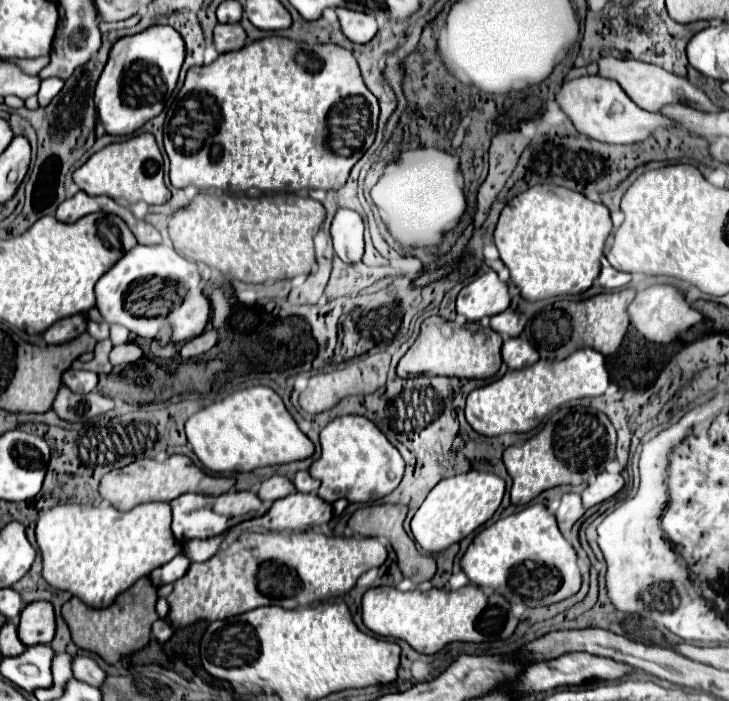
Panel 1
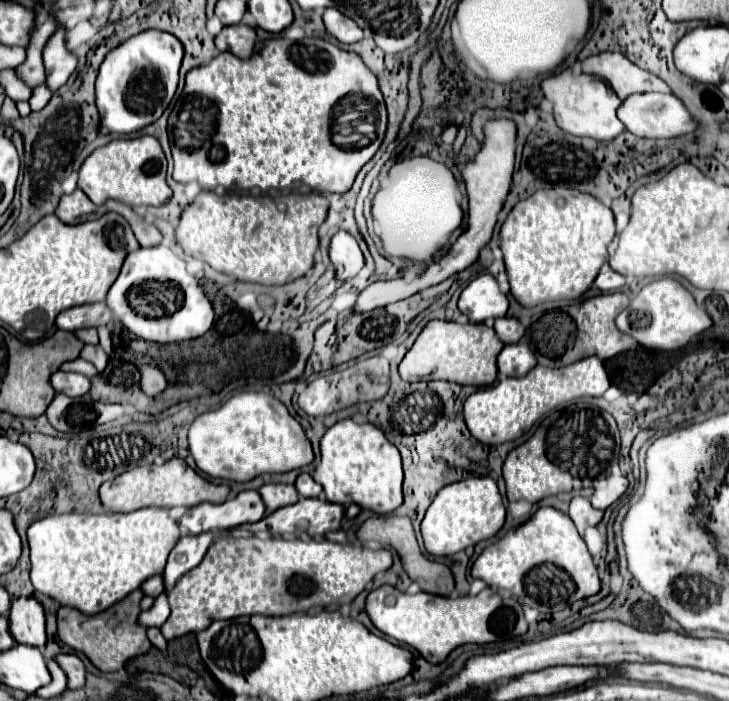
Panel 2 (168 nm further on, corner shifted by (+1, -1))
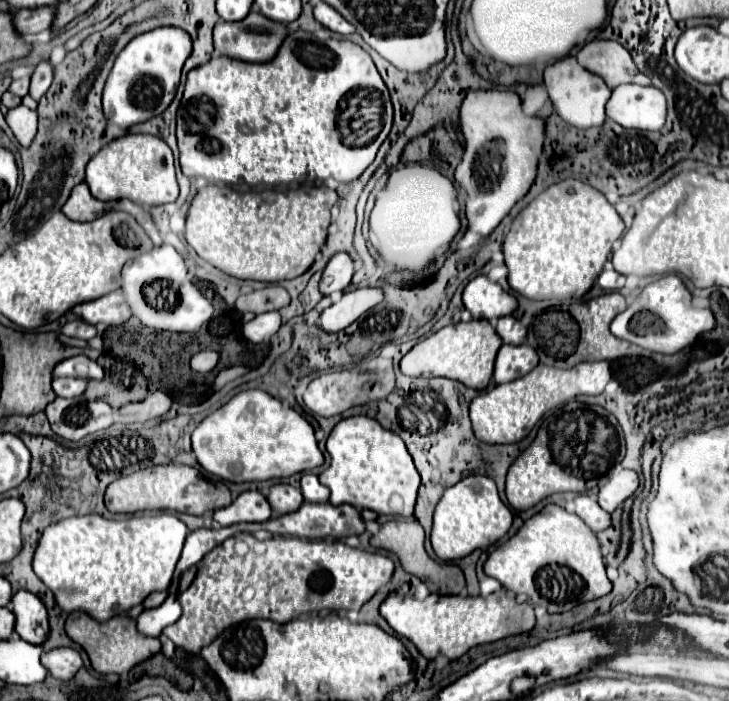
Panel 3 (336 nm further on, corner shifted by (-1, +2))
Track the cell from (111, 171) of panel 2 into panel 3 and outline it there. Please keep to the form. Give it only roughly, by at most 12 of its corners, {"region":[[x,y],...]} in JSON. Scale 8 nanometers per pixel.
{"region":[[126,134],[86,166],[98,200],[178,198],[170,146]]}

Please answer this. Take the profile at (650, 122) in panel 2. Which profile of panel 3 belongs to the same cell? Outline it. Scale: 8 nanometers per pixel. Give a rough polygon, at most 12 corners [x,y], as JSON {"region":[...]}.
{"region":[[618,86],[606,104],[624,128],[658,132],[666,96],[654,86]]}

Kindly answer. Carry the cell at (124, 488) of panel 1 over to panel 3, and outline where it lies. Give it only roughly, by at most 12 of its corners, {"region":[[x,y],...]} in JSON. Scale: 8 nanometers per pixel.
{"region":[[186,464],[142,468],[106,488],[118,514],[176,510],[200,516],[230,504]]}

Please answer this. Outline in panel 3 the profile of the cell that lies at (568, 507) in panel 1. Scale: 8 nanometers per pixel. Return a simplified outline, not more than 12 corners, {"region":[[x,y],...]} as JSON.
{"region":[[586,494],[574,498],[574,512],[594,532],[610,526],[610,514]]}

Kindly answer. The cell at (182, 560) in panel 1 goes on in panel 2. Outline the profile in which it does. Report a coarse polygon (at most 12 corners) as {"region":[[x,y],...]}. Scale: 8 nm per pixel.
{"region":[[150,577],[142,591],[158,597],[162,593],[162,577]]}

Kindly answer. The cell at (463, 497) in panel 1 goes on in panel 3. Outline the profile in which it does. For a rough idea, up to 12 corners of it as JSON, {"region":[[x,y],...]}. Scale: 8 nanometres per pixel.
{"region":[[488,476],[450,486],[436,510],[432,548],[458,560],[488,548],[512,512]]}

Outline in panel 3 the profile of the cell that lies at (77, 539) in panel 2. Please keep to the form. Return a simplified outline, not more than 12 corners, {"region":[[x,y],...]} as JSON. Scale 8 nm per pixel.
{"region":[[170,512],[50,524],[36,576],[110,620],[166,590],[188,528]]}

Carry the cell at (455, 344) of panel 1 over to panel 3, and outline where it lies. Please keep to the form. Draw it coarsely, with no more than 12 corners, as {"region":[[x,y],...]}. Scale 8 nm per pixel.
{"region":[[488,320],[456,322],[402,358],[406,376],[484,390],[502,338]]}

